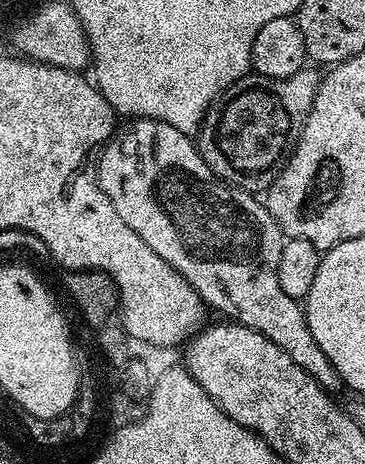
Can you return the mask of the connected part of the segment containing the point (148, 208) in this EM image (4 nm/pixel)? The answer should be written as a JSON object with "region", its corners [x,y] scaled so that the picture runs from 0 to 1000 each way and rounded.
{"region":[[[405,252],[362,259],[351,269],[359,272],[340,282],[337,297],[326,306],[318,302],[312,308],[296,310],[285,319],[296,321],[285,325],[282,341],[274,347],[268,341],[266,347],[266,388],[288,412],[288,420],[299,420],[310,446],[321,446],[321,463],[332,463],[332,472],[342,472],[342,481],[353,481],[353,489],[364,489],[364,498],[375,498],[375,506],[386,506],[386,515],[397,515],[397,524],[408,524],[408,532],[419,532],[419,541],[430,541],[430,550],[441,550],[441,558],[452,558],[452,567],[463,567],[463,575],[485,582],[521,610],[556,647],[559,657],[575,662],[586,672],[592,666],[595,672],[614,675],[622,681],[614,685],[682,705],[693,713],[726,722],[726,731],[759,739],[759,748],[770,748],[770,756],[781,756],[781,765],[792,765],[792,774],[803,774],[803,782],[814,782],[814,791],[825,791],[825,800],[844,804],[899,847],[929,851],[929,845],[942,845],[945,832],[934,808],[923,808],[912,782],[901,782],[901,774],[890,774],[890,756],[879,756],[879,748],[868,748],[868,731],[858,731],[858,713],[847,713],[833,659],[811,642],[781,636],[781,627],[770,627],[770,601],[759,601],[759,567],[770,567],[781,504],[764,496],[764,483],[748,472],[748,463],[737,463],[729,440],[701,418],[674,416],[666,407],[649,407],[641,399],[600,388],[545,332],[542,310],[515,289],[485,282],[485,274],[463,274],[463,265],[441,265]]]}

